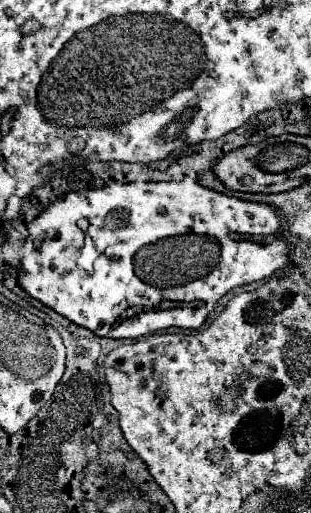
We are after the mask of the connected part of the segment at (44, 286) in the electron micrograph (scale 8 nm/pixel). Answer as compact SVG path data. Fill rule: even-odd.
M134 181L70 191L62 199L52 201L28 223L28 239L36 247L26 247L20 259L22 271L26 271L26 275L18 273L20 287L72 323L90 329L98 337L112 339L136 339L168 327L198 329L220 297L232 287L270 277L288 263L290 251L290 245L280 237L280 213L276 207L240 201L186 181ZM84 219L90 223L86 233L80 225ZM84 235L94 239L96 251L100 253L92 275L76 265ZM192 301L204 301L206 307L192 309L188 307Z

